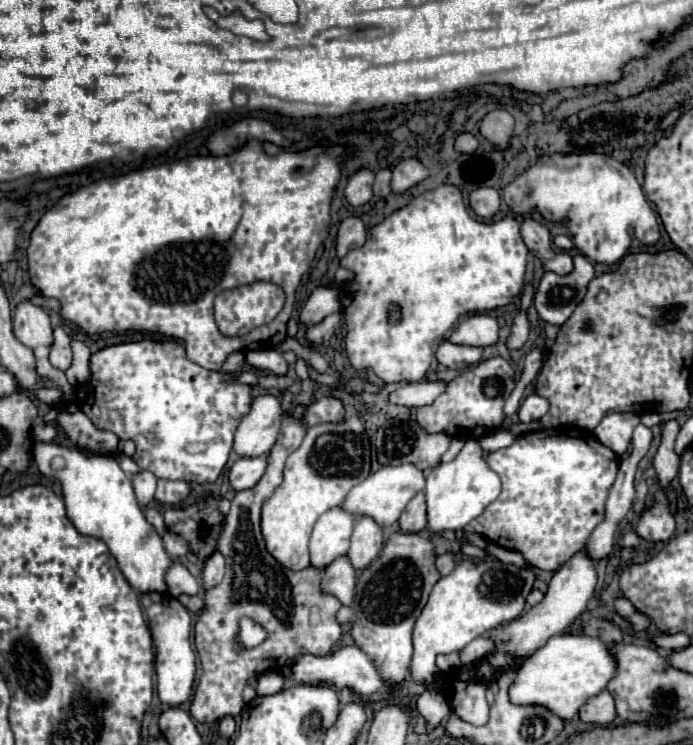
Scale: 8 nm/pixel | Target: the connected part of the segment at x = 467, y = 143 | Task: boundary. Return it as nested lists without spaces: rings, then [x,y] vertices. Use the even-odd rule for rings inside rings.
[[[462,133],[456,138],[454,148],[462,153],[473,153],[478,145],[478,140],[472,134]]]

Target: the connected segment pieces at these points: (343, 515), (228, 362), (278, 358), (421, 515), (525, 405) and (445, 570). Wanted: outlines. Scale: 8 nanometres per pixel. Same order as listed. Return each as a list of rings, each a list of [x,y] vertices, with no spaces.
[[[334,507],[326,511],[314,525],[310,539],[310,561],[316,567],[330,565],[336,557],[346,555],[350,549],[350,535],[354,531],[356,515]]]
[[[241,351],[230,354],[225,360],[221,370],[225,373],[235,373],[240,371],[245,363],[244,353]]]
[[[278,349],[248,351],[246,353],[246,363],[252,365],[252,367],[256,367],[256,369],[272,371],[276,375],[286,375],[286,371],[288,371],[288,363],[286,363],[284,355]]]
[[[418,493],[404,509],[404,515],[400,515],[400,531],[404,533],[420,533],[428,527],[426,519],[426,495]]]
[[[530,393],[530,395],[522,401],[522,405],[520,405],[520,409],[518,409],[518,417],[520,417],[522,423],[540,421],[540,419],[546,415],[548,409],[550,409],[550,405],[548,405],[548,401],[546,401],[544,397],[540,397],[540,395],[536,395],[536,393]]]
[[[444,553],[436,559],[436,567],[440,571],[440,575],[448,575],[454,567],[456,567],[456,555],[454,553]]]

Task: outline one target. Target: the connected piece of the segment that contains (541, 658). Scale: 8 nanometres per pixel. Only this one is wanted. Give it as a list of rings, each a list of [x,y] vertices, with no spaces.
[[[556,635],[530,659],[526,659],[514,685],[510,699],[516,705],[544,705],[564,721],[570,721],[588,699],[606,689],[616,675],[618,663],[608,643],[586,635]]]

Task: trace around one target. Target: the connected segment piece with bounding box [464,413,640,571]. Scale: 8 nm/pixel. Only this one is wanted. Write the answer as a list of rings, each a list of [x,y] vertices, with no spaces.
[[[608,413],[594,429],[598,439],[590,431],[560,435],[550,429],[520,435],[514,445],[488,453],[488,465],[502,479],[502,493],[464,531],[474,531],[494,545],[522,553],[530,567],[556,571],[584,547],[594,527],[604,519],[606,495],[618,471],[618,455],[628,449],[638,423],[636,413]]]

